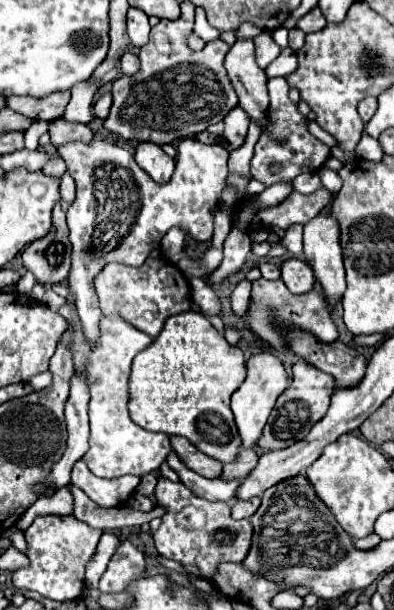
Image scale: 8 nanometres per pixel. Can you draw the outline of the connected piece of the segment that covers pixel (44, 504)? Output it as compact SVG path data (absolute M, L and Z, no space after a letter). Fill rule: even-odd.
M61 487L61 489L55 491L53 497L39 497L29 507L29 511L25 511L23 517L17 521L17 527L25 531L33 523L33 519L37 519L37 517L45 517L45 515L65 517L65 515L71 515L71 513L73 513L71 489L69 487Z

